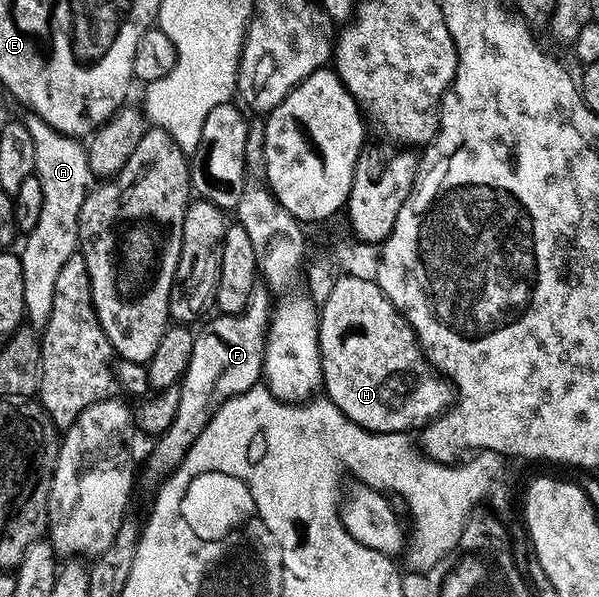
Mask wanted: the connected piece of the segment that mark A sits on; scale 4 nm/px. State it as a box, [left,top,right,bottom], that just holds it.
[19,114,93,329]

